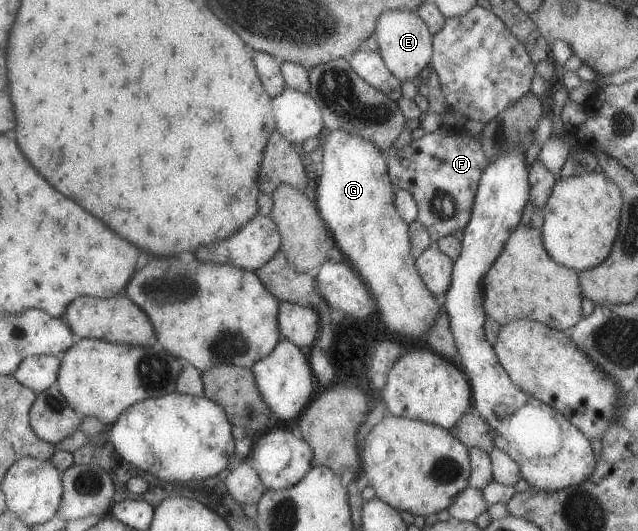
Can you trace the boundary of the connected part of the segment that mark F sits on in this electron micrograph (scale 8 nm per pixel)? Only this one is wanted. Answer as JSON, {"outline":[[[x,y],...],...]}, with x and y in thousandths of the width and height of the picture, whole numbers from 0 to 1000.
{"outline":[[[699,235],[668,250],[658,262],[647,264],[643,273],[629,281],[619,281],[614,275],[600,286],[616,348],[635,356],[650,373],[655,386],[655,414],[674,439],[679,461],[691,446],[713,441],[735,420],[751,339],[766,309],[755,269],[746,266],[741,256],[726,254],[719,243],[721,239]]]}

